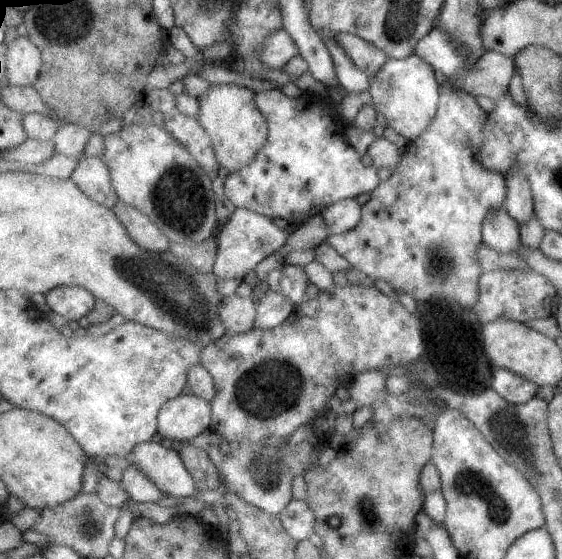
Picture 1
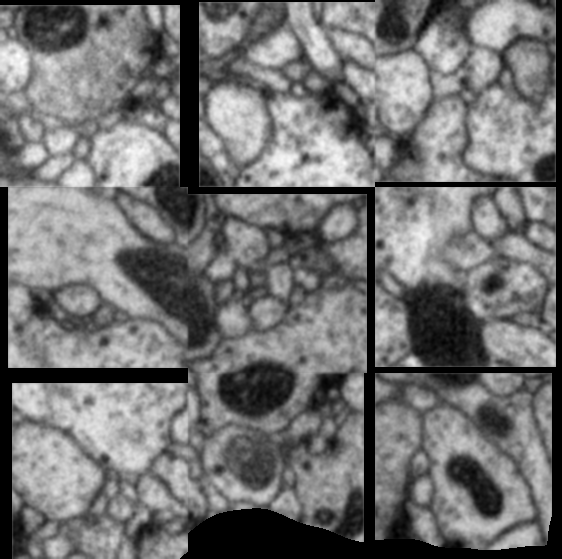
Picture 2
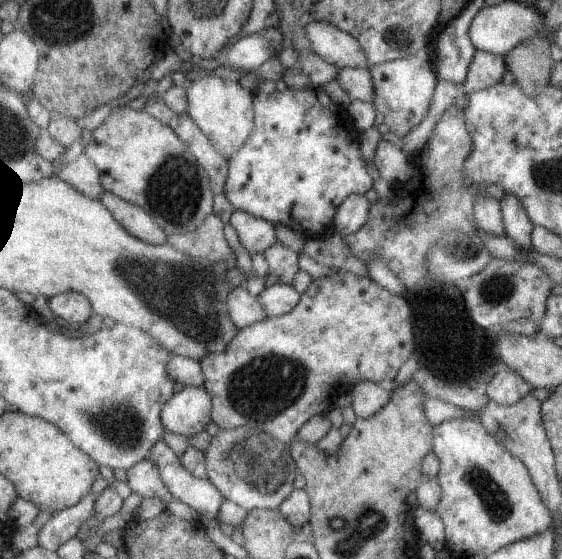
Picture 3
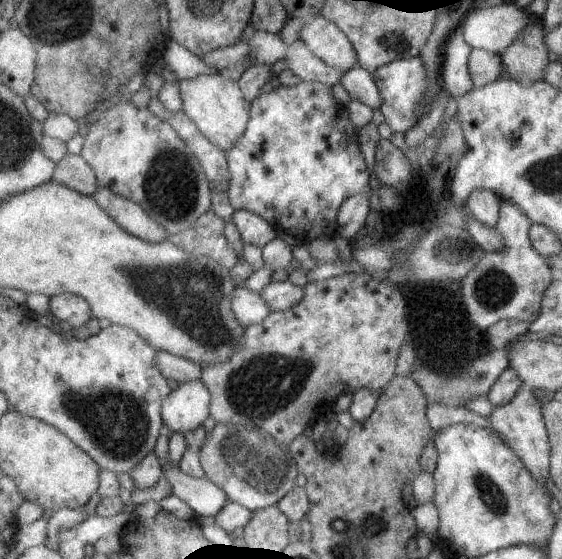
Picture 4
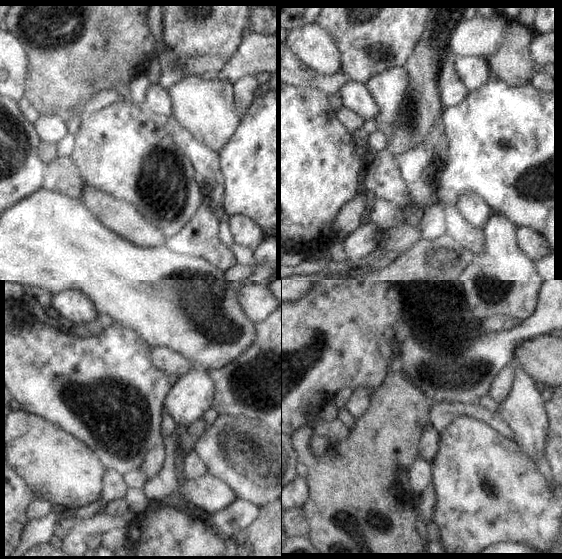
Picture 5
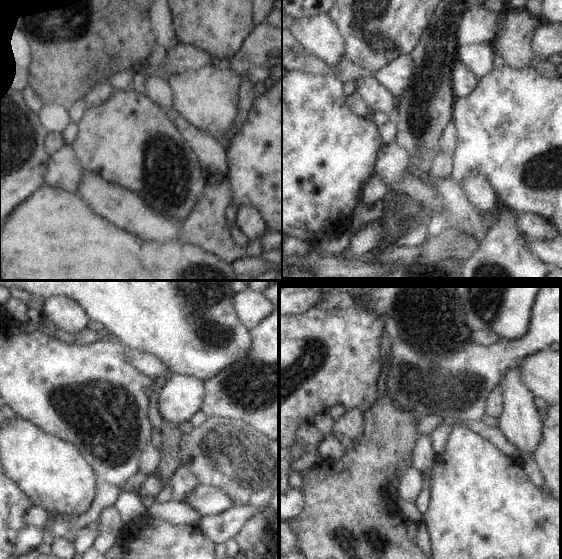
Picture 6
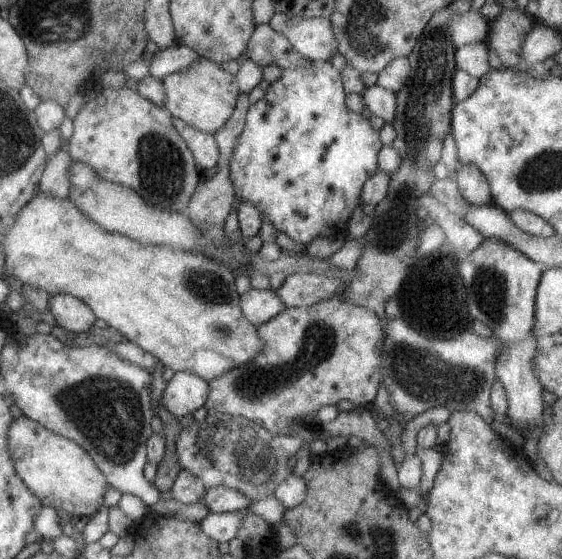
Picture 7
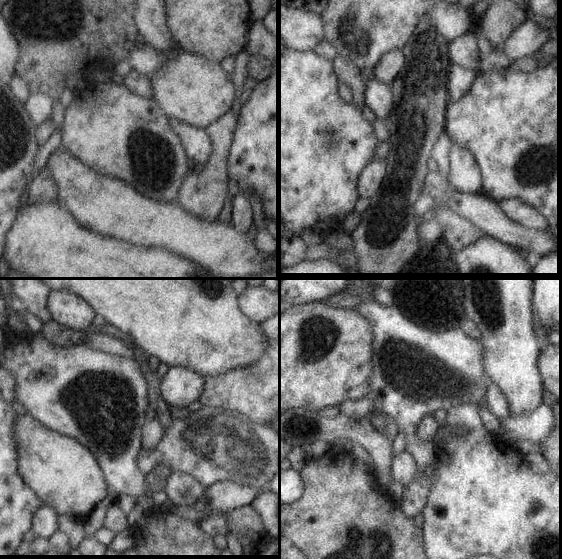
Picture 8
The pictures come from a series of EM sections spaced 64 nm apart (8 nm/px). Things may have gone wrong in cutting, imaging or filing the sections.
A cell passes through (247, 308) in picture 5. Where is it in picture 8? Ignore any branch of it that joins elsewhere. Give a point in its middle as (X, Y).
(260, 304)

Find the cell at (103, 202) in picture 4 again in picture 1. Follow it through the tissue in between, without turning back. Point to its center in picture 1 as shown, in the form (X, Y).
(141, 230)

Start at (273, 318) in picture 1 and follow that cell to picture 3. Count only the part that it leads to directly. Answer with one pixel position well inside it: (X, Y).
(277, 300)

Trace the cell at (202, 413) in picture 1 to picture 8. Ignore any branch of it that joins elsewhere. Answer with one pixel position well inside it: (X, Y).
(181, 388)

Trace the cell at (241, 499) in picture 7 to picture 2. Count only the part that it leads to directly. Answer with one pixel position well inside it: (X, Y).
(180, 476)

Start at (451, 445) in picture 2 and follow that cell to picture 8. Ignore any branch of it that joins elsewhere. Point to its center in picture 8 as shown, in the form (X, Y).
(484, 501)

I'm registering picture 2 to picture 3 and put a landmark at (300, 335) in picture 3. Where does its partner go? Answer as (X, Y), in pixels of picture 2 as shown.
(291, 343)

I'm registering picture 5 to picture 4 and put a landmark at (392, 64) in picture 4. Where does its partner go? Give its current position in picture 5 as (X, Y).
(384, 72)

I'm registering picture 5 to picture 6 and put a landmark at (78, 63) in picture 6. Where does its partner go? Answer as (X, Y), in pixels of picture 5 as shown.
(71, 69)

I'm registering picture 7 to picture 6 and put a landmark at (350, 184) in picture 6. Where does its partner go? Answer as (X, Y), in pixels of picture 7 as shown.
(349, 187)

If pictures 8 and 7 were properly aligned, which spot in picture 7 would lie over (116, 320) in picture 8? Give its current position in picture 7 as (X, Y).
(119, 324)

